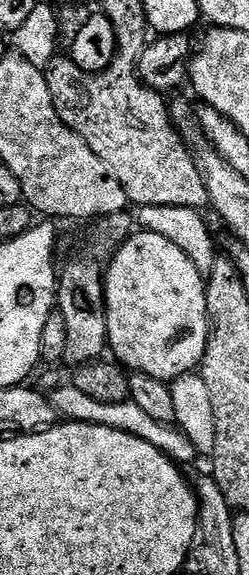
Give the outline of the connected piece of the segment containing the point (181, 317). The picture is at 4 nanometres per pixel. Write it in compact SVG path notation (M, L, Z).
M139 230L122 243L122 248L114 255L110 267L105 268L106 316L108 317L109 350L113 358L123 368L131 372L139 371L163 381L173 381L182 375L193 372L199 366L206 352L206 342L210 336L210 318L206 316L206 280L172 245L160 237L160 233Z

